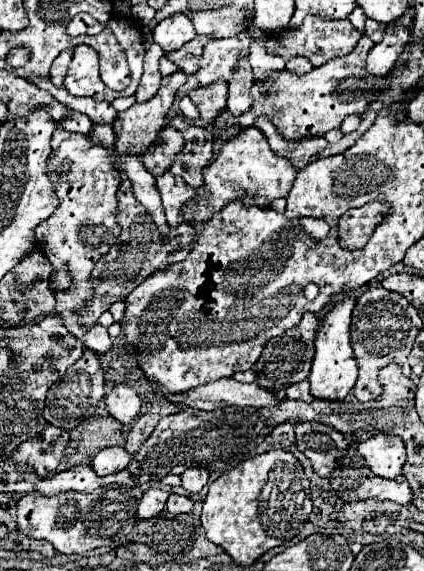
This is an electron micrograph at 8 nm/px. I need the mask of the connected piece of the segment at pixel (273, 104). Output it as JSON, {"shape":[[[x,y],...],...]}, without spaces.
{"shape":[[[361,37],[357,49],[345,57],[333,57],[333,61],[313,67],[309,73],[297,75],[293,71],[283,69],[269,81],[269,85],[261,85],[261,81],[253,81],[251,97],[253,109],[245,111],[239,117],[239,127],[249,127],[261,115],[267,115],[289,139],[311,137],[311,135],[325,135],[333,127],[341,127],[345,115],[361,115],[369,103],[377,99],[377,95],[389,85],[385,77],[371,77],[365,71],[367,51],[373,47],[373,41]]]}

